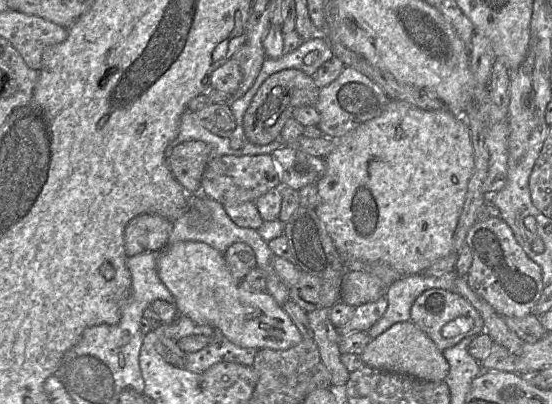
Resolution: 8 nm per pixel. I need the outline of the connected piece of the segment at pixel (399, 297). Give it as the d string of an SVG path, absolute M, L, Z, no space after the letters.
M457 270L441 276L424 274L403 275L392 283L387 291L388 307L383 317L368 331L375 339L397 323L411 320L411 308L415 300L425 291L433 288L452 290L458 276Z

